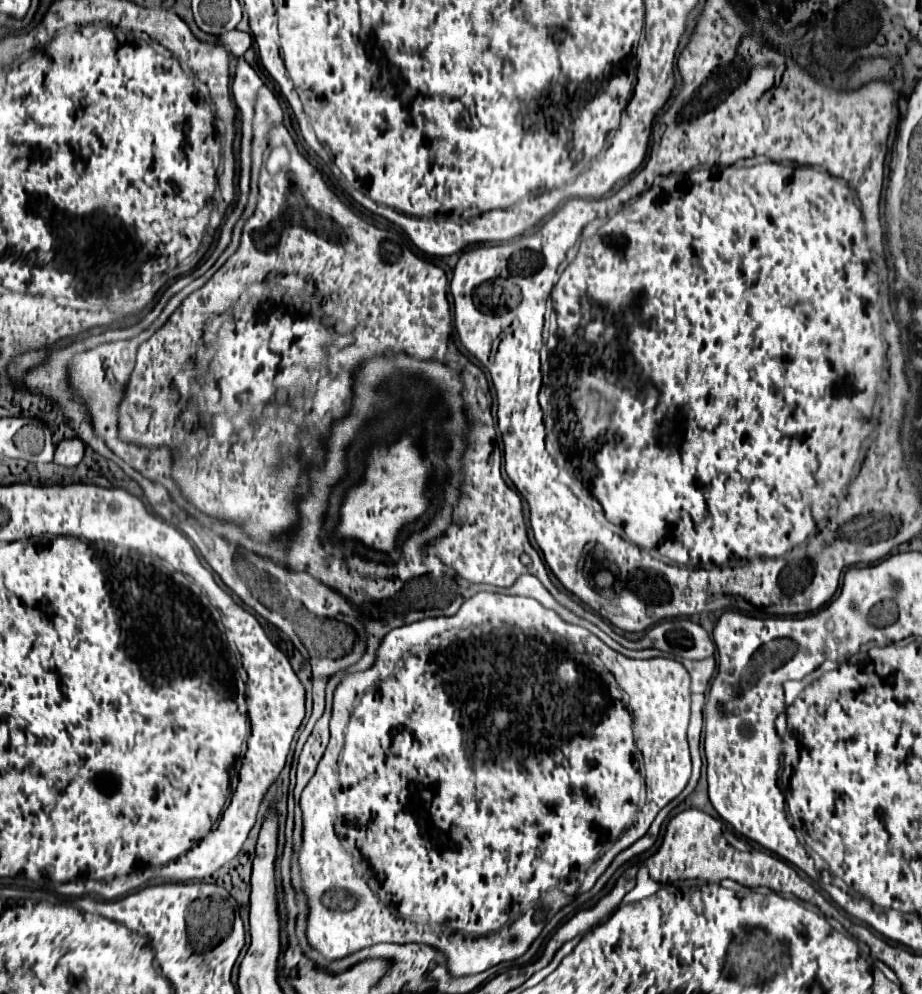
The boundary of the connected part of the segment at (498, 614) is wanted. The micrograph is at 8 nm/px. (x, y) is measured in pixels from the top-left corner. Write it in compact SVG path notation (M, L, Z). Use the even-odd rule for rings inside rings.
M488 593L486 596L481 595L465 601L459 611L450 617L422 619L408 627L392 629L376 649L376 661L370 669L348 673L342 677L342 681L334 689L330 743L318 765L316 775L302 791L300 799L304 829L302 845L298 849L298 865L302 875L302 891L308 903L306 939L310 947L316 949L326 961L344 959L376 943L430 945L446 957L446 967L454 977L476 975L502 961L514 961L528 951L530 943L540 935L552 915L556 915L556 911L560 911L576 895L594 887L596 879L612 863L612 857L616 857L620 851L624 851L642 835L646 835L658 811L686 787L692 772L690 749L686 741L686 727L690 717L688 671L682 663L666 657L622 657L622 673L618 673L622 677L616 677L616 673L612 673L608 665L598 659L598 655L586 653L584 645L588 647L588 633L590 631L578 625L566 623L556 611L546 609L536 599ZM549 631L554 637L552 641L558 643L556 647L548 643ZM571 649L579 653L579 661L571 657ZM638 751L642 753L646 767L646 803L642 807L640 789L644 777L642 765L638 761ZM444 783L456 783L456 789L460 783L460 795L464 795L464 799L458 799L458 803L456 799L440 799L438 811L434 811L436 791L444 791Z

